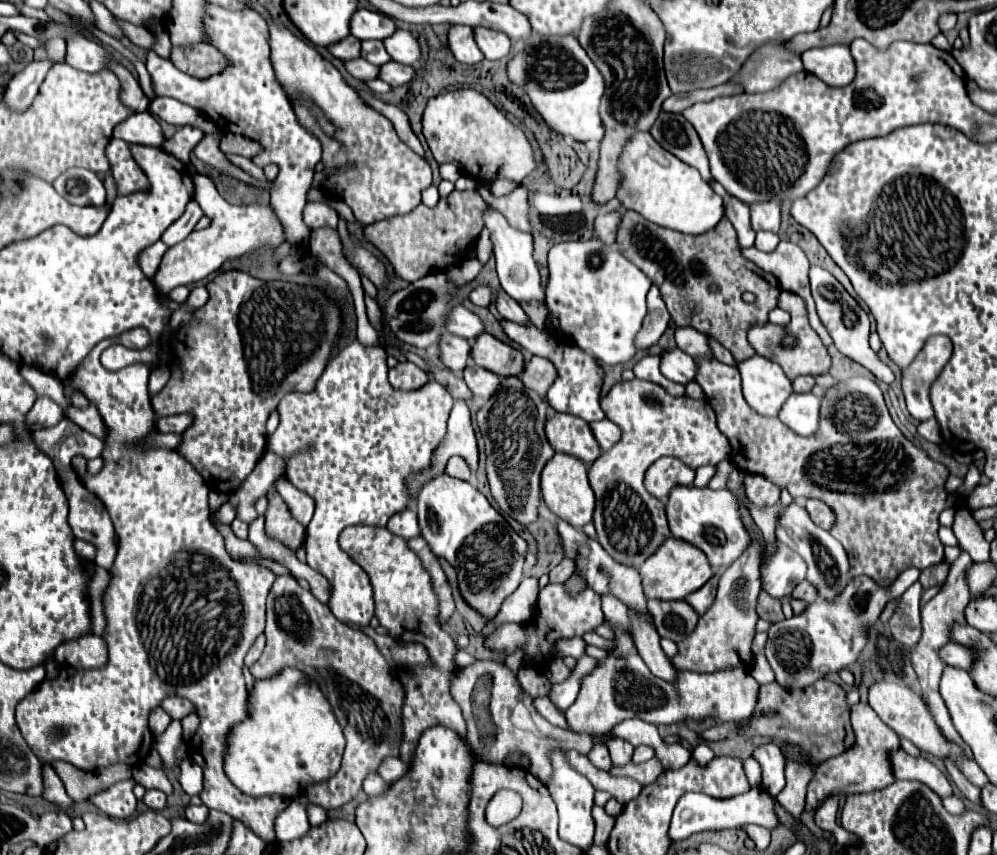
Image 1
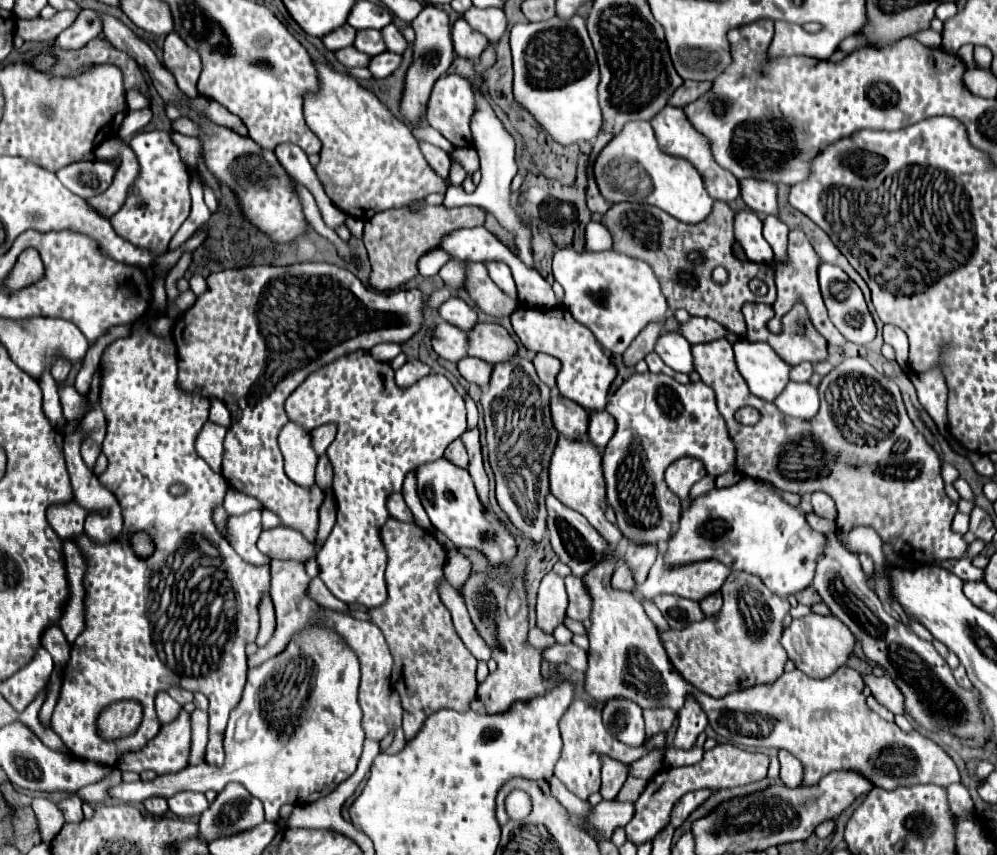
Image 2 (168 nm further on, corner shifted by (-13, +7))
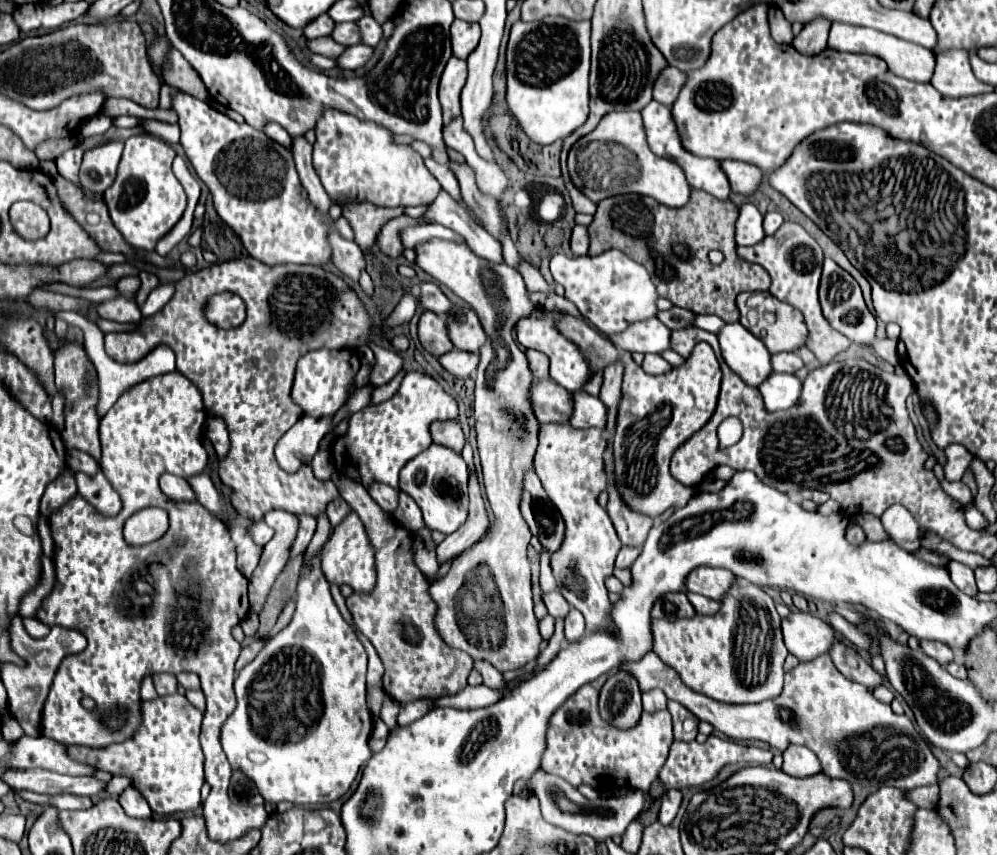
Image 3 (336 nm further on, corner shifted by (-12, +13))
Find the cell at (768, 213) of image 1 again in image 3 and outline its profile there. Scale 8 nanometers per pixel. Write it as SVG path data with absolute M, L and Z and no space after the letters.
M725 160L725 162L721 162L721 166L725 168L725 176L729 178L733 192L751 194L757 190L761 176L763 176L757 166L739 162L739 160Z

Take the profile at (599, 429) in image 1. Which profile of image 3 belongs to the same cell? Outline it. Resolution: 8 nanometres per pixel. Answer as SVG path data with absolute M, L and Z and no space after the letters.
M583 390L579 394L571 394L573 400L573 414L569 418L569 424L573 428L605 428L605 404L599 402L597 396L591 396Z

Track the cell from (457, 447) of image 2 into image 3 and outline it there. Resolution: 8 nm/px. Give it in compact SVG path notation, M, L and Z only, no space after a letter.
M451 420L451 422L433 422L431 434L433 434L433 442L435 444L449 446L455 452L463 450L465 436L463 436L463 430L461 430L461 426L459 426L457 420Z

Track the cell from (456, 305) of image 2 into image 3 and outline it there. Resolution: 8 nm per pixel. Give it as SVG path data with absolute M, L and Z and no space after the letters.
M421 282L419 284L419 304L425 310L431 310L435 314L445 314L451 308L451 302L447 300L447 296L433 282Z

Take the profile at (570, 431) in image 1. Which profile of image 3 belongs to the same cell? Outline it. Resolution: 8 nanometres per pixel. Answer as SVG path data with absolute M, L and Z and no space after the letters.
M551 378L533 382L529 388L529 402L539 422L569 422L573 412L571 394Z

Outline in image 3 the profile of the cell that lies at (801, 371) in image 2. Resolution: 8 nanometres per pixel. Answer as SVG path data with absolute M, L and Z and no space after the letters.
M779 352L779 354L771 356L771 366L775 372L793 374L799 368L803 368L803 360L795 352Z

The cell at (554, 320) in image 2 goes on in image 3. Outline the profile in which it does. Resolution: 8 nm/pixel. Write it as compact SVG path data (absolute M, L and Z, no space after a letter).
M557 310L545 312L543 318L541 318L539 312L533 312L531 316L521 318L521 320L517 322L517 328L515 328L515 330L517 330L517 340L519 340L519 344L521 344L523 348L533 348L533 350L539 350L539 352L547 354L547 356L549 356L549 362L551 362L551 364L549 364L549 376L551 376L559 386L563 386L565 390L577 392L577 390L583 390L585 382L591 378L591 376L589 376L589 364L587 364L587 360L583 358L581 350L553 328L553 316L555 316L555 314L561 314L561 312L557 312Z

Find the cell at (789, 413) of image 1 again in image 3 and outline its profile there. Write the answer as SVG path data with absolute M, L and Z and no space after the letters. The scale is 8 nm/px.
M773 372L759 386L759 392L761 392L769 412L787 410L787 408L795 406L801 396L801 380L797 380L793 374Z

